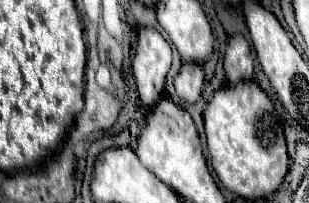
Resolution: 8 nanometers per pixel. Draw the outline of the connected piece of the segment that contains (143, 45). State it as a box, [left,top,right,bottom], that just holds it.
[132,28,170,108]

